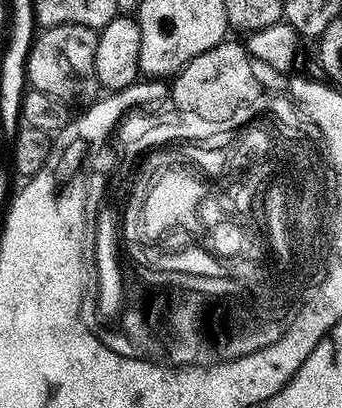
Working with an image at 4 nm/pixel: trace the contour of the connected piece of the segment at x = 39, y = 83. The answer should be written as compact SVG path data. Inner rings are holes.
M55 25L46 27L34 38L29 49L29 60L25 62L27 83L32 90L51 93L51 97L59 97L59 101L70 105L88 105L98 98L99 84L95 73L95 51L97 45L98 28L87 25Z

